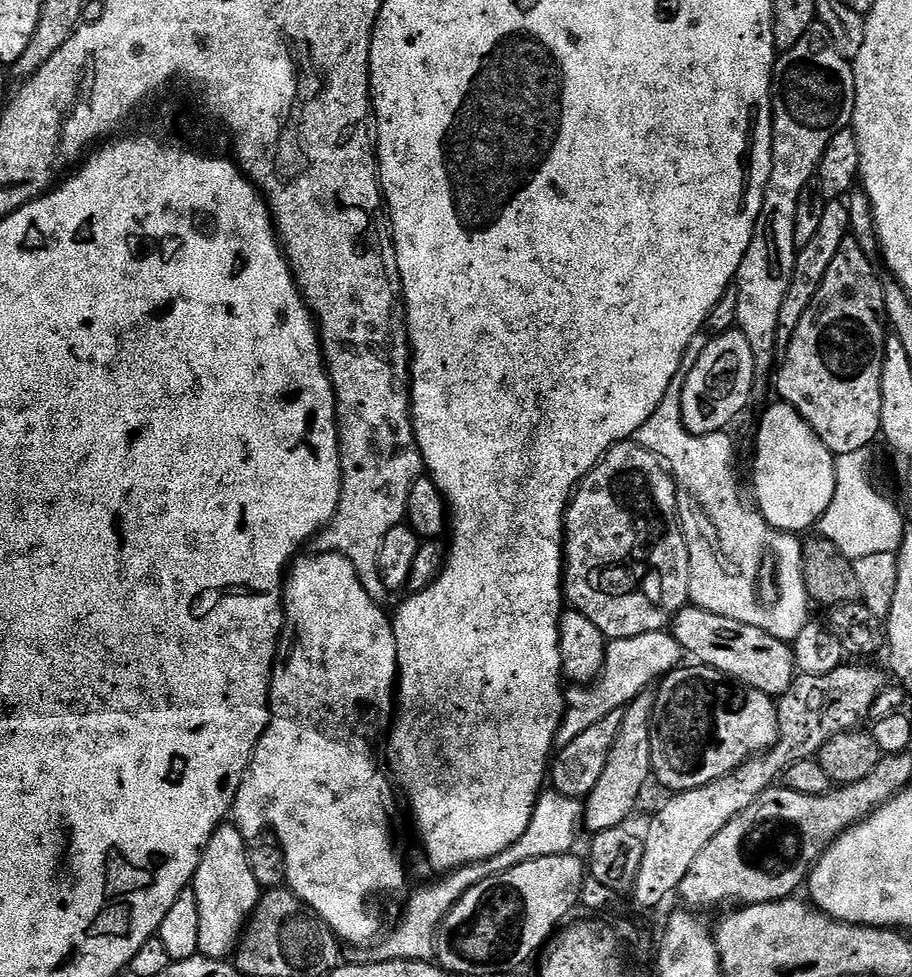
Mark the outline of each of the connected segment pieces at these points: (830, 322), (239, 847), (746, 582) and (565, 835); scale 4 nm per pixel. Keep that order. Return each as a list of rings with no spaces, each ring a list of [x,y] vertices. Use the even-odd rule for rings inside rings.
[[[854,238],[844,240],[842,246],[838,246],[838,254],[834,254],[834,262],[830,262],[830,270],[826,270],[826,278],[822,278],[814,302],[810,302],[806,314],[802,314],[802,322],[798,322],[790,338],[780,369],[779,364],[775,369],[776,392],[780,395],[777,397],[809,424],[835,457],[871,449],[871,444],[880,436],[886,324],[882,319],[884,285],[881,277],[876,277],[876,267]]]
[[[225,822],[217,828],[204,847],[190,886],[198,898],[199,955],[212,960],[228,960],[235,953],[236,945],[240,943],[240,937],[262,895],[260,884],[254,882],[254,874],[250,870],[244,835],[236,829],[235,823]]]
[[[678,375],[670,382],[670,390],[662,398],[658,410],[642,422],[636,432],[635,443],[647,452],[659,456],[666,465],[671,477],[676,482],[676,494],[680,497],[678,523],[684,534],[690,558],[690,586],[688,599],[695,607],[710,610],[710,614],[722,614],[722,618],[734,618],[734,622],[746,622],[766,630],[774,638],[791,642],[802,634],[804,627],[810,623],[806,582],[803,578],[803,545],[799,535],[784,534],[779,537],[776,548],[776,588],[780,591],[780,601],[769,610],[760,601],[760,567],[764,564],[764,555],[768,552],[768,535],[770,529],[764,515],[751,503],[744,501],[744,492],[740,489],[740,480],[736,477],[736,448],[728,437],[727,431],[695,436],[686,430],[682,418],[682,390],[684,376]]]
[[[555,790],[543,791],[536,801],[534,814],[526,828],[526,833],[518,842],[510,845],[502,854],[492,859],[484,860],[481,864],[469,864],[466,868],[457,868],[445,875],[444,881],[436,881],[428,888],[414,893],[407,902],[398,926],[392,936],[385,935],[379,941],[379,955],[385,960],[426,961],[435,957],[436,932],[444,921],[446,914],[462,894],[472,889],[486,878],[500,872],[508,872],[522,862],[532,861],[534,858],[567,855],[573,851],[576,832],[580,830],[583,819],[583,803],[579,800],[566,798]]]

